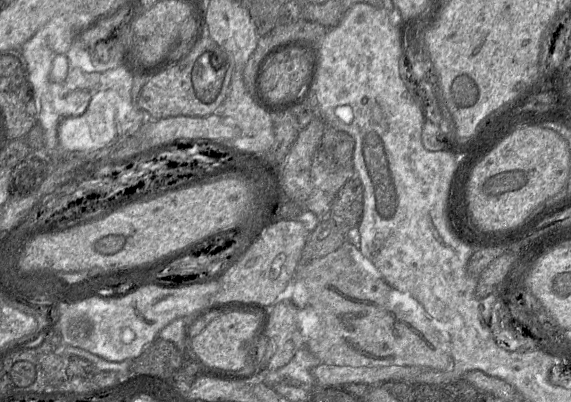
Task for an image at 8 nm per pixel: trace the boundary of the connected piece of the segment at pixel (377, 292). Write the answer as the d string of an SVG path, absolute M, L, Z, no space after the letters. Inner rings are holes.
M351 227L346 241L336 251L310 263L301 263L300 259L293 280L276 299L276 303L290 301L299 309L298 327L304 339L304 347L326 365L422 366L451 370L451 342L445 325L432 318L410 293L401 292L386 282L374 262L359 251L357 227Z

